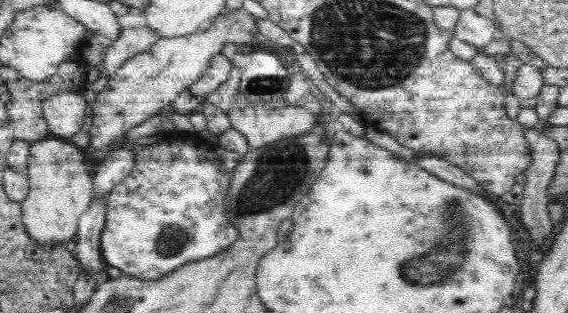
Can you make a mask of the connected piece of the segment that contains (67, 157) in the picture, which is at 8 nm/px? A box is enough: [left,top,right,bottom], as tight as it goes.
[21,139,94,245]

